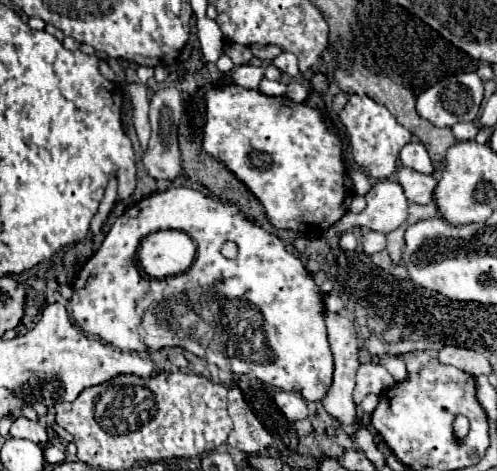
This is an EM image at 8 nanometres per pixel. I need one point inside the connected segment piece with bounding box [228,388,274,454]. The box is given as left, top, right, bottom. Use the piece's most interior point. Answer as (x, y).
(249, 435)

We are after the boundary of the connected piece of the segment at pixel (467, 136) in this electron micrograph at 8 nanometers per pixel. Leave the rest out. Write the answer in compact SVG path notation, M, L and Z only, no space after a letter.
M460 122L460 124L452 126L452 132L454 132L456 140L472 140L478 134L478 126L476 126L476 122Z

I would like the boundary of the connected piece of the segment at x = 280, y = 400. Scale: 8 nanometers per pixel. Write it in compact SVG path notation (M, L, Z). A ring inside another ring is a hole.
M278 392L274 396L274 402L278 404L278 408L284 412L284 416L288 420L302 420L308 416L308 408L306 408L306 402L300 394L296 392Z

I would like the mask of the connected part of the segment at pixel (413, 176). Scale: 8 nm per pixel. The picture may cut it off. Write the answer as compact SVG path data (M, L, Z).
M410 168L398 170L398 184L402 186L408 202L412 204L430 204L434 202L434 190L438 180L432 176L422 176L420 172L414 172Z

